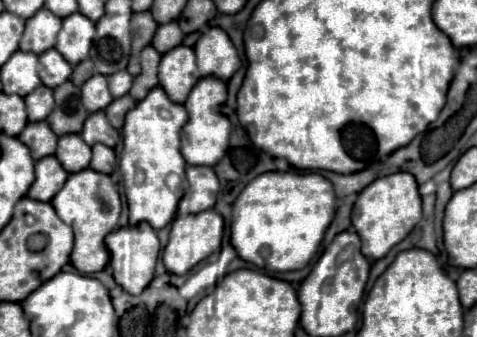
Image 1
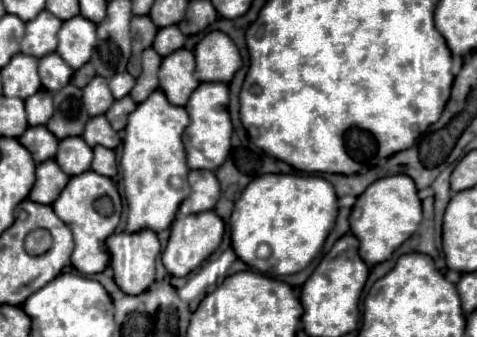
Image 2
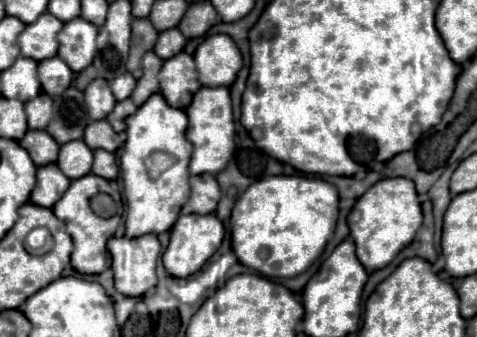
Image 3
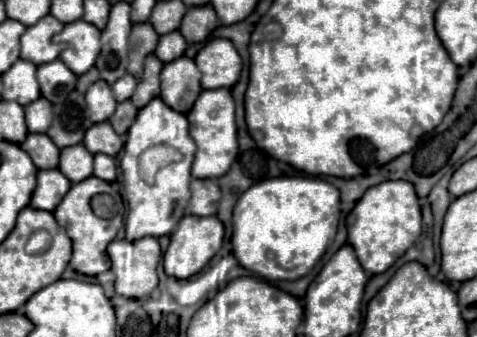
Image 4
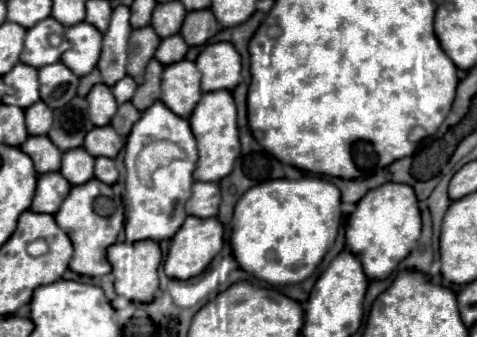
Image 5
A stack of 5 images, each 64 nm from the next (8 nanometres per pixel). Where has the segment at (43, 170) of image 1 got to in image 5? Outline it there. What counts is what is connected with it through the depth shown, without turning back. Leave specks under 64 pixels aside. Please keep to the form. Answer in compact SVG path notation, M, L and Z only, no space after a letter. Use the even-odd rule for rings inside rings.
M48 172L48 176L38 176L38 190L30 210L42 214L56 214L70 188L72 186L68 184L68 180L64 180L64 176L60 176L60 172Z

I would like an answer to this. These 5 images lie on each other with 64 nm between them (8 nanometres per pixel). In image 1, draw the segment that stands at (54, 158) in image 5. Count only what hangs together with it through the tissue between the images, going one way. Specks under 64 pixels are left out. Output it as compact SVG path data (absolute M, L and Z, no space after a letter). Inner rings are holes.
M40 122L40 124L28 124L24 132L18 136L18 140L30 148L34 160L40 160L56 152L58 136L48 128L48 122Z

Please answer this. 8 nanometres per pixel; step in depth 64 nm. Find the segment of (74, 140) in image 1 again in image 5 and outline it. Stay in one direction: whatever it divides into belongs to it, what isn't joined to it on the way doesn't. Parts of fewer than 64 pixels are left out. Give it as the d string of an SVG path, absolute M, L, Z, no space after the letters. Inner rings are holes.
M74 148L72 152L64 152L60 174L74 186L80 186L94 178L94 158L84 152L84 148Z

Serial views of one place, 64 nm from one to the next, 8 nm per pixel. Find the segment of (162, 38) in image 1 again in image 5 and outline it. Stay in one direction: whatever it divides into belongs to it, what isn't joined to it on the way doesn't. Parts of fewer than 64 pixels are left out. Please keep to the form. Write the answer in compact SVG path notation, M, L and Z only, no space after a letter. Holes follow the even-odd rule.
M176 34L176 36L168 36L168 40L162 40L158 50L156 50L156 60L160 60L160 64L168 66L168 64L174 64L174 62L180 62L184 60L188 52L188 46L184 44L182 36Z

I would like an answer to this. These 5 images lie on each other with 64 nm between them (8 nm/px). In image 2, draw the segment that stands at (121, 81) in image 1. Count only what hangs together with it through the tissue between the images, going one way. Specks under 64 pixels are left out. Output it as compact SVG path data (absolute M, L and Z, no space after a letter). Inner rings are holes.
M120 72L120 74L116 74L114 78L110 78L110 88L112 88L112 94L114 94L114 98L116 100L120 100L120 98L124 98L124 96L128 96L130 94L130 90L134 88L134 78L128 74L128 72Z

